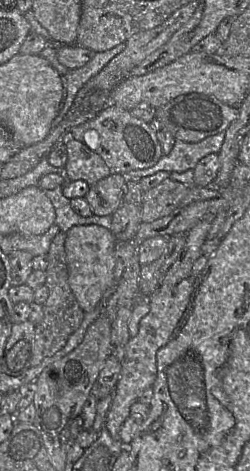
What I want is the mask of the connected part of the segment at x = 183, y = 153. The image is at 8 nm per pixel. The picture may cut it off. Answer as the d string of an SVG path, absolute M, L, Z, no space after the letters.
M225 132L207 137L200 142L189 143L175 140L172 150L168 155L163 155L152 167L134 170L123 174L127 180L137 180L155 174L158 171L184 172L193 170L197 163L209 154L220 151L225 139Z

